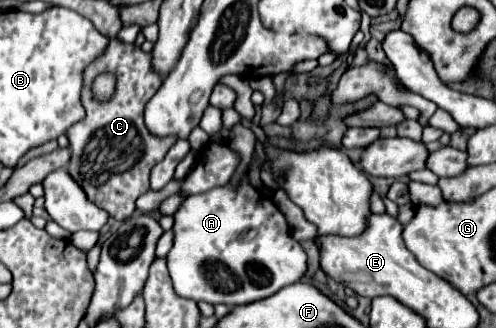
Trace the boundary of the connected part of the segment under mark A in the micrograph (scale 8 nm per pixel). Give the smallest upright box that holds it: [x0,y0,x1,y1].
[166,175,306,307]

